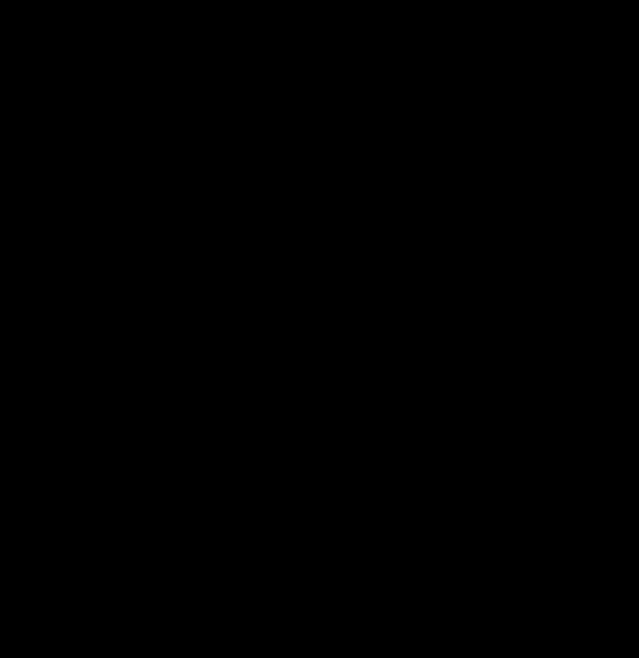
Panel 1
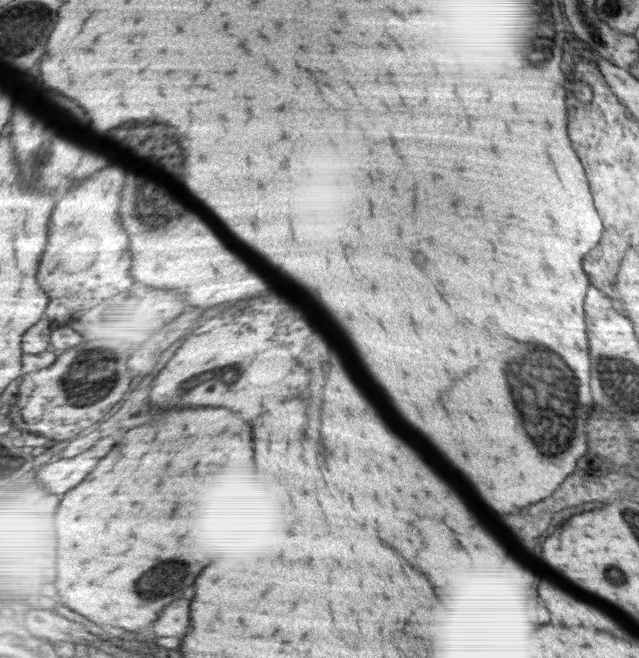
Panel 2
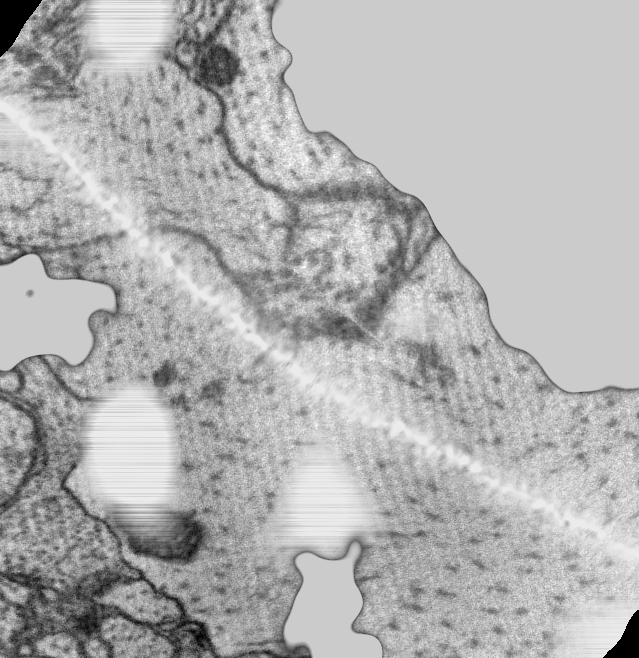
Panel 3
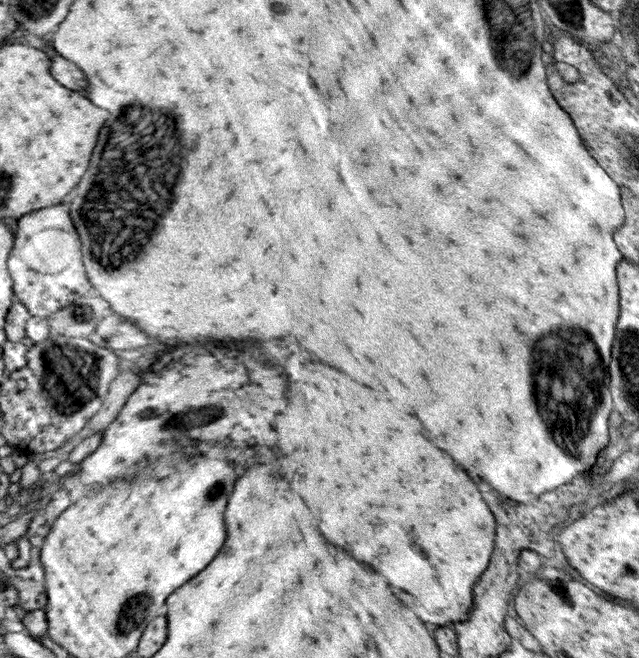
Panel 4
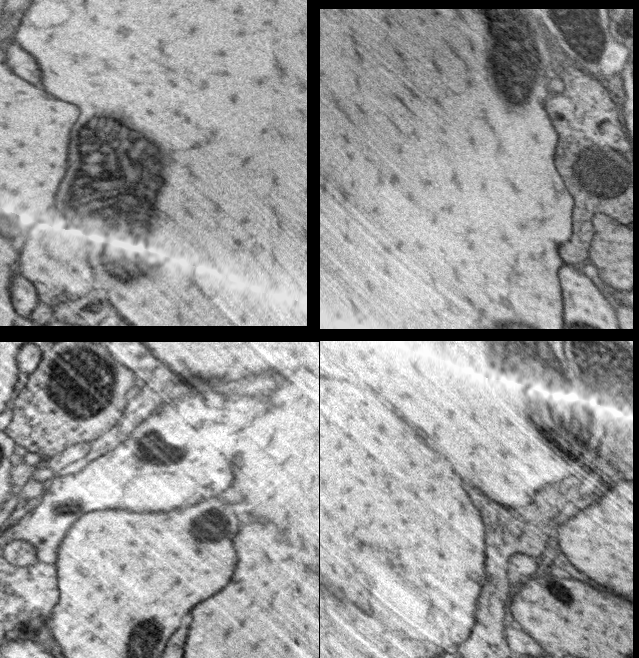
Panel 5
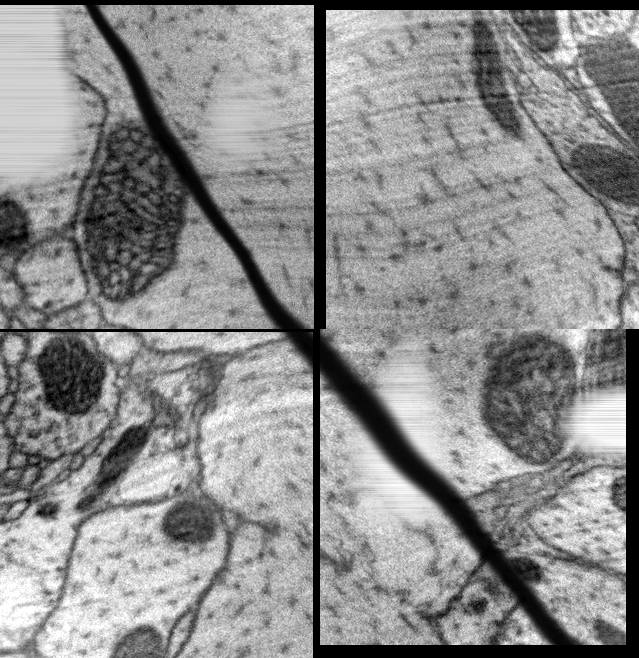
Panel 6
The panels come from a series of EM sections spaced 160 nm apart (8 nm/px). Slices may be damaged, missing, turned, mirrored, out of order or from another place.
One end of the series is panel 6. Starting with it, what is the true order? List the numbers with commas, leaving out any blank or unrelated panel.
6, 5, 4, 2, 3

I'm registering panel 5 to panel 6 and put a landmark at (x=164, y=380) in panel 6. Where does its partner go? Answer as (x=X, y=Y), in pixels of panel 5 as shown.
(x=186, y=409)

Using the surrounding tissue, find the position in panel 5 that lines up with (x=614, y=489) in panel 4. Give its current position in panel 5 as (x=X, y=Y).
(x=614, y=483)

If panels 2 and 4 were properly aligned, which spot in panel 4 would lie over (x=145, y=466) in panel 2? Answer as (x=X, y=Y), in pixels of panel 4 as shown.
(x=127, y=489)

